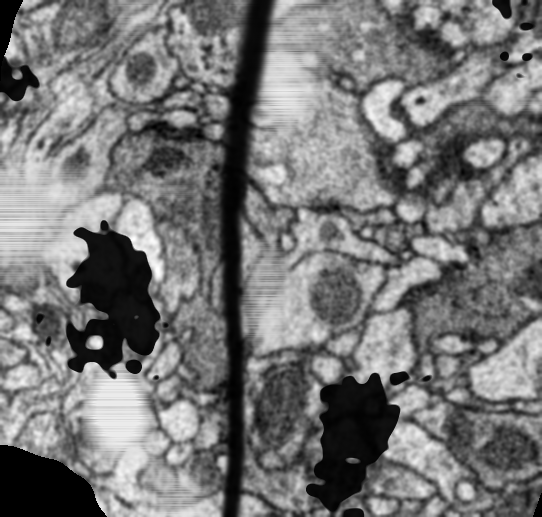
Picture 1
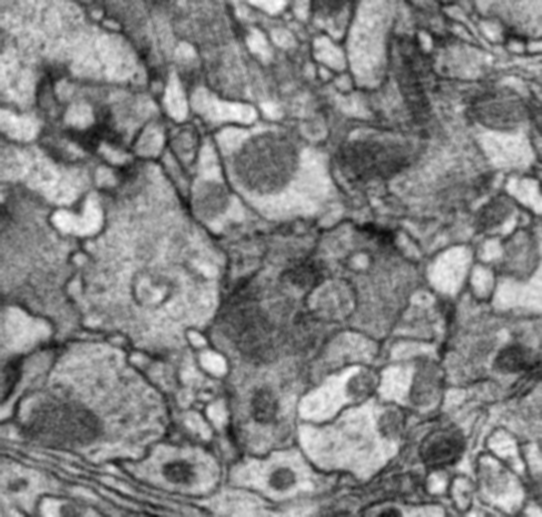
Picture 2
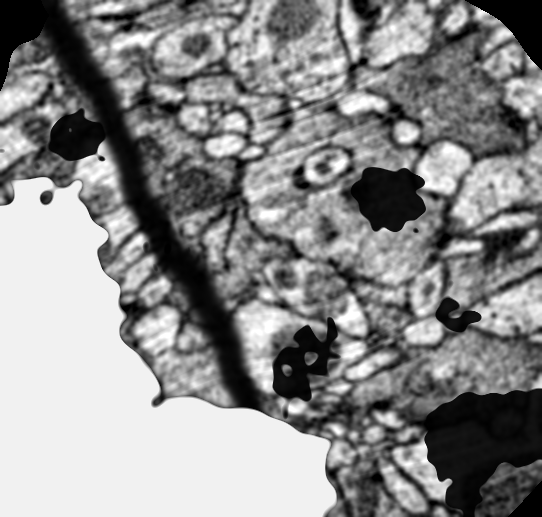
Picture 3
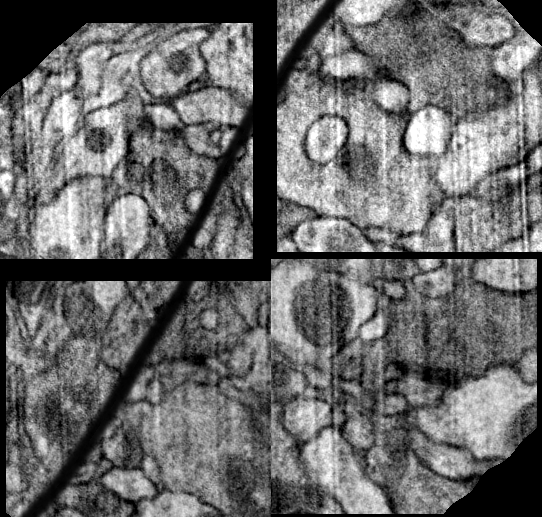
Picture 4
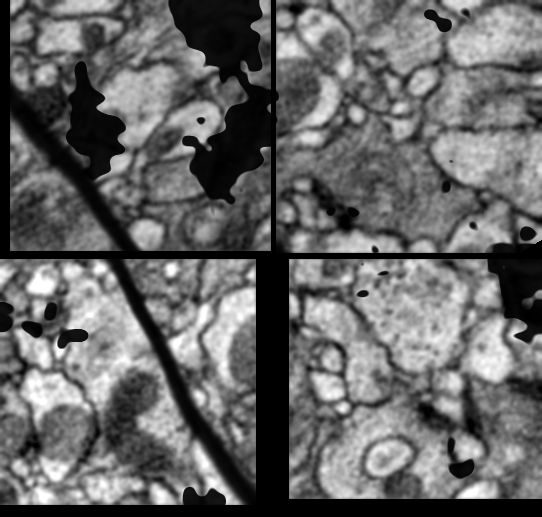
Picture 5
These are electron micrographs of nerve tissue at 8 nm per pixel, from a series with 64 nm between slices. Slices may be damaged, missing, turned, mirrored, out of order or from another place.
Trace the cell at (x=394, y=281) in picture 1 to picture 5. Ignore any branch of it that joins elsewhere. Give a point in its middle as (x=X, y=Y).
(x=306, y=138)

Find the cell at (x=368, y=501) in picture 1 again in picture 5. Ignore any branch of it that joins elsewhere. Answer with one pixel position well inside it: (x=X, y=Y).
(x=162, y=498)

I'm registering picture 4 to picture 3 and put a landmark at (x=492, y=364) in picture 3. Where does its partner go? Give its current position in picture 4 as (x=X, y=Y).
(x=511, y=317)

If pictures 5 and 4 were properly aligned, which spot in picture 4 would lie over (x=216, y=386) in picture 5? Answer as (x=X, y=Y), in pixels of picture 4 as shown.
(x=306, y=362)

